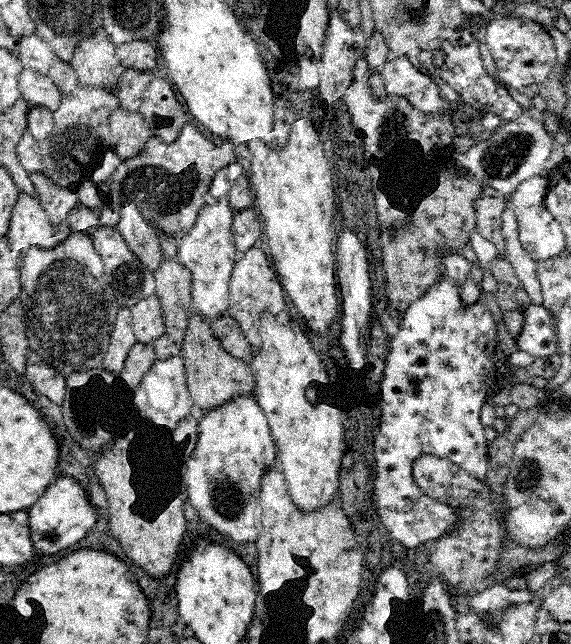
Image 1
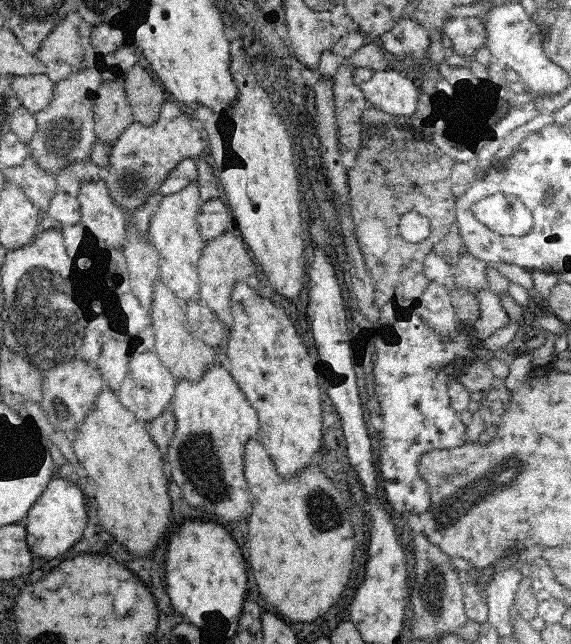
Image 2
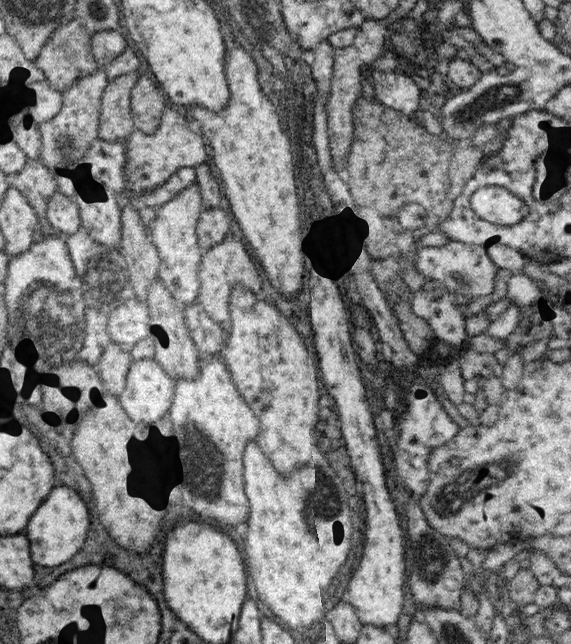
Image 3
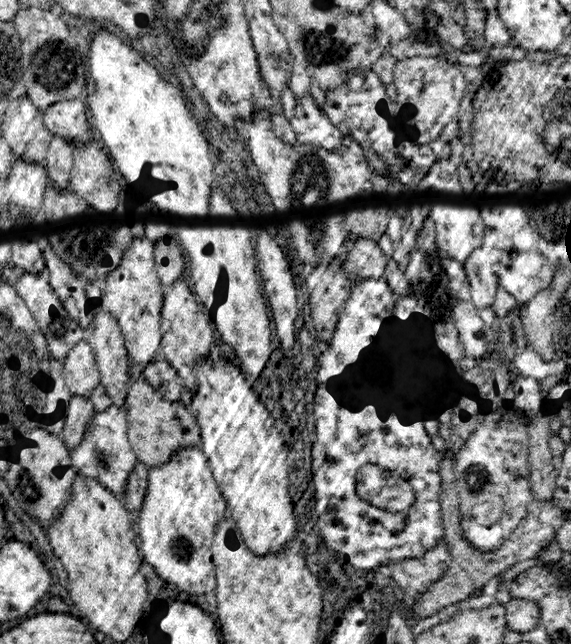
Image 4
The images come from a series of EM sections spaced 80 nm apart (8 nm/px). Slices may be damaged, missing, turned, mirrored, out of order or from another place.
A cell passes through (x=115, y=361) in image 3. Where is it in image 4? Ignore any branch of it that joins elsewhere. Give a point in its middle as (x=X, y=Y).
(x=81, y=410)

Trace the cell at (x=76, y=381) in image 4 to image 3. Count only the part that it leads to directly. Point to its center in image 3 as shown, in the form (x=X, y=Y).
(x=129, y=324)

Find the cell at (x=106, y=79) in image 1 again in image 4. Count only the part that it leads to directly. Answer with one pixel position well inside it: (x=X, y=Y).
(x=24, y=127)

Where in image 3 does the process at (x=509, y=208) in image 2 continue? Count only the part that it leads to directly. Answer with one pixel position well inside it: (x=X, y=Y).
(x=499, y=206)

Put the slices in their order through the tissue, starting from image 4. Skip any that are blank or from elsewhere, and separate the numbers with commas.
4, 1, 2, 3

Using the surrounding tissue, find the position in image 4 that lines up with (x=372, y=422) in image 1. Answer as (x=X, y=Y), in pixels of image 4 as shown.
(x=314, y=442)

